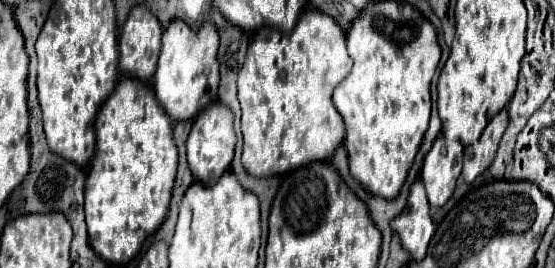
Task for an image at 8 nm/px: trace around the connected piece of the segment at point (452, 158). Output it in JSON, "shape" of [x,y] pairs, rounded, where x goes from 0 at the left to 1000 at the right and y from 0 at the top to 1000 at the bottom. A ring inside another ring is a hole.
{"shape":[[[791,504],[762,593],[759,660],[780,780],[805,757],[834,616],[834,541]]]}

